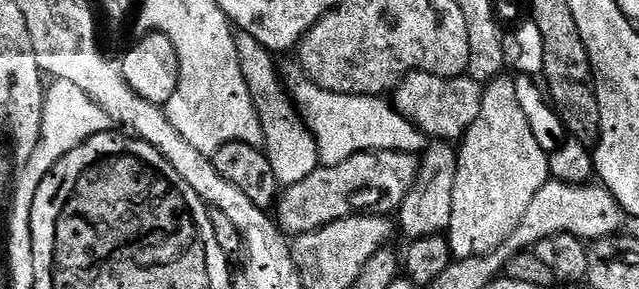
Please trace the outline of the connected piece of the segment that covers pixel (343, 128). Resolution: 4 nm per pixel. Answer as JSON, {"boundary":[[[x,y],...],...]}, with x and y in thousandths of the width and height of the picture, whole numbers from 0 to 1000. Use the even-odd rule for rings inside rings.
{"boundary":[[[459,232],[452,253],[448,253],[448,304],[457,346],[463,353],[463,374],[469,381],[469,401],[482,429],[482,450],[488,457],[491,481],[498,495],[498,536],[501,540],[502,571],[527,571],[562,529],[623,522],[624,529],[656,533],[665,512],[665,460],[646,419],[637,419],[621,384],[618,360],[607,353],[606,363],[601,343],[596,343],[593,332],[549,336],[548,329],[535,329],[534,322],[518,322],[493,294],[476,256],[474,239],[468,232]]]}

